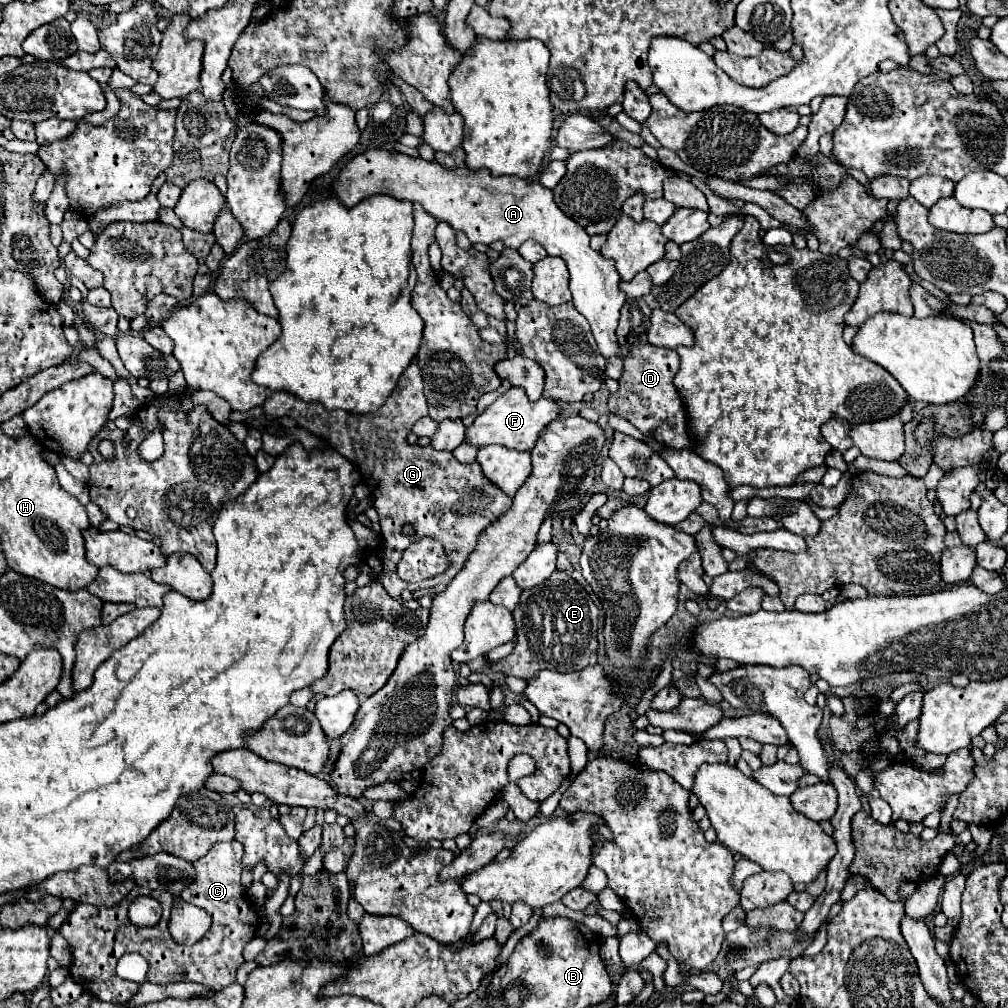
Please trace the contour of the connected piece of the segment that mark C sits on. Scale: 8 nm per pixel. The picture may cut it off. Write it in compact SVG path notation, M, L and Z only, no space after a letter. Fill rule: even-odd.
M238 841L214 843L206 857L194 863L196 881L190 885L180 899L204 909L212 917L212 925L206 935L196 941L192 947L176 943L168 933L168 921L174 897L168 891L150 891L142 887L134 887L124 901L106 909L106 907L90 907L78 903L76 909L68 915L60 933L72 947L72 967L70 975L76 983L82 985L84 991L108 1003L126 1003L140 989L140 983L132 983L120 979L116 975L116 963L124 953L140 953L148 963L150 971L146 973L146 981L150 983L176 983L176 981L194 981L204 987L212 987L216 991L232 985L236 981L236 971L244 963L242 949L254 939L256 927L260 923L258 911L252 901L242 893L240 871L242 871L242 845ZM138 895L156 897L162 905L164 913L156 927L136 927L128 919L128 905Z

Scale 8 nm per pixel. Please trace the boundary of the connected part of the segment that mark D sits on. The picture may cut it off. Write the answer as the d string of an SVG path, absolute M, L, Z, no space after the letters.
M634 345L624 359L624 371L618 381L620 387L608 397L608 411L630 421L642 433L672 449L694 449L696 439L692 439L688 431L688 413L678 389L672 383L674 375L678 373L678 365L680 357L672 349Z

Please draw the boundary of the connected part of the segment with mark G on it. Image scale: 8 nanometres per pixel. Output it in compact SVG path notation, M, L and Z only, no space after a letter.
M416 361L406 367L406 373L402 373L398 379L396 389L376 413L358 415L342 409L328 411L322 403L306 403L286 391L270 393L262 409L272 417L294 417L300 427L316 437L328 439L330 445L354 465L360 461L362 469L374 469L368 471L364 479L374 493L374 507L380 515L382 537L388 537L388 543L384 543L380 549L368 551L364 559L372 567L372 581L380 581L390 595L398 595L402 589L408 589L408 583L398 583L392 579L394 565L400 561L402 551L406 549L408 537L402 535L404 523L414 525L416 537L438 539L450 555L452 571L458 573L464 567L468 553L474 551L478 533L504 515L512 505L512 499L484 477L478 461L460 463L448 451L408 445L406 437L412 433L414 423L428 415L424 381Z

